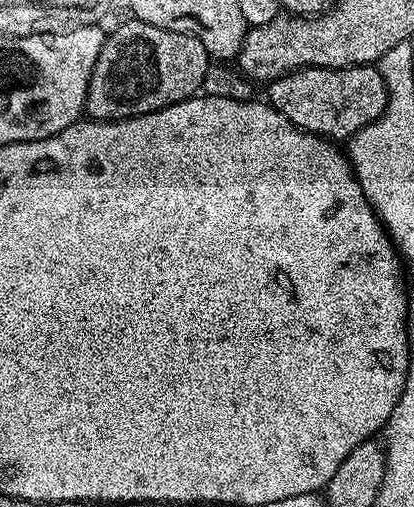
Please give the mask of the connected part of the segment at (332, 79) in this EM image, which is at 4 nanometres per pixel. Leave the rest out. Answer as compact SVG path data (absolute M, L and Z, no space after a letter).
M375 64L349 65L347 69L323 69L317 65L296 69L285 77L267 82L267 100L296 128L344 143L374 123L384 113L388 88Z

